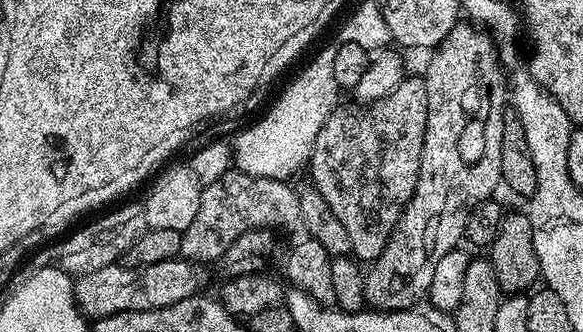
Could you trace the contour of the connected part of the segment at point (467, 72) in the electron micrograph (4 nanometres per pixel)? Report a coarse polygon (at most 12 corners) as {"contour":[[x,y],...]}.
{"contour":[[485,28],[429,54],[416,191],[365,270],[414,309],[502,185],[508,77]]}

